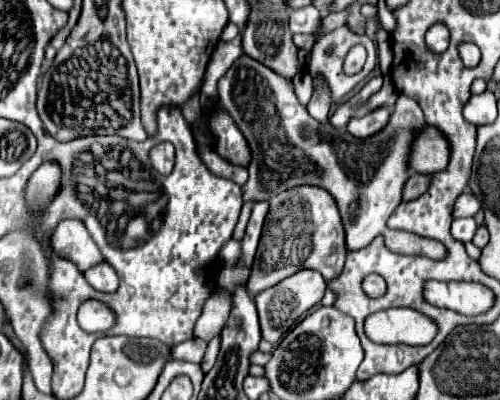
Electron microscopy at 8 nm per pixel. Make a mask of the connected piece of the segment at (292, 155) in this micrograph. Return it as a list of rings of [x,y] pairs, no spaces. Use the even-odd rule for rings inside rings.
[[[247,54],[237,58],[219,78],[217,90],[223,108],[233,116],[235,124],[249,140],[253,156],[257,156],[257,160],[251,160],[249,182],[243,188],[243,200],[255,202],[247,234],[241,242],[245,266],[250,268],[253,264],[269,210],[269,204],[259,200],[271,200],[277,192],[295,186],[319,186],[331,192],[345,226],[347,250],[367,246],[385,230],[385,222],[401,204],[403,186],[409,180],[409,150],[413,148],[415,134],[427,126],[425,114],[415,100],[399,96],[391,118],[381,132],[369,138],[355,138],[331,124],[313,120],[297,102],[293,82]],[[273,128],[279,128],[281,132],[273,132]]]

